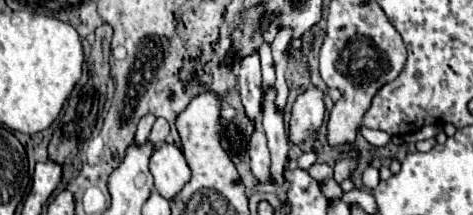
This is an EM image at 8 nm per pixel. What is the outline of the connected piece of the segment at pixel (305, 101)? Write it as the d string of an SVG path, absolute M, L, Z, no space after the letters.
M309 86L305 92L297 96L291 108L291 128L289 128L289 142L305 142L309 136L317 132L323 124L323 92L315 86Z

